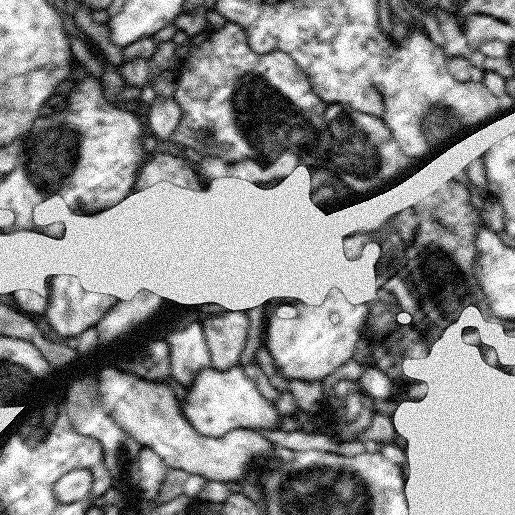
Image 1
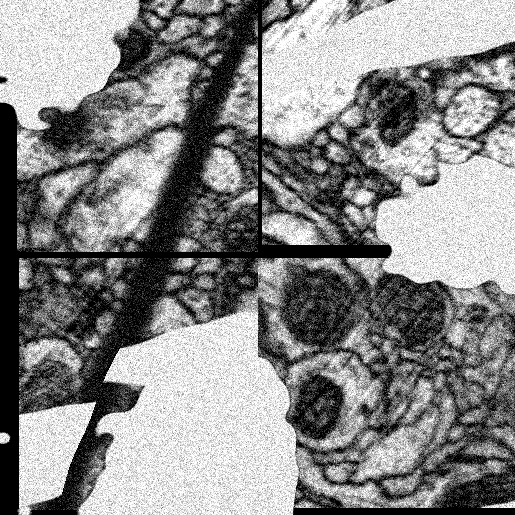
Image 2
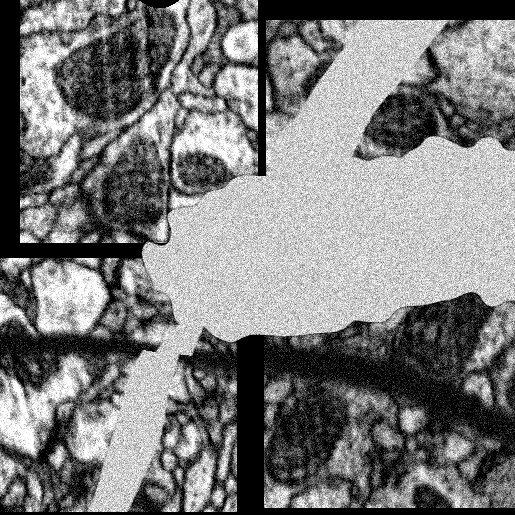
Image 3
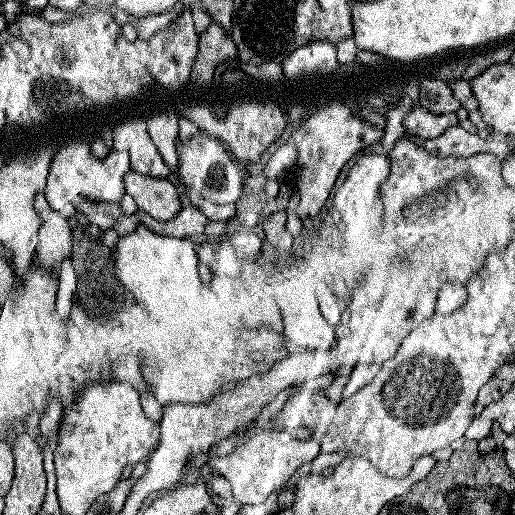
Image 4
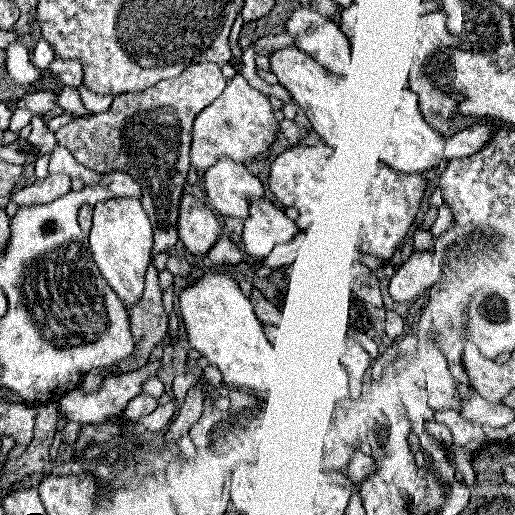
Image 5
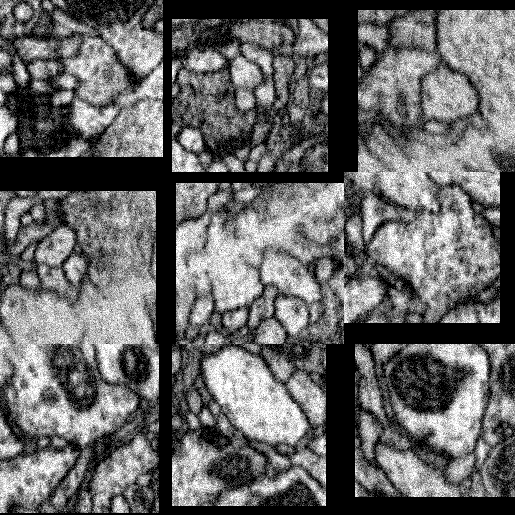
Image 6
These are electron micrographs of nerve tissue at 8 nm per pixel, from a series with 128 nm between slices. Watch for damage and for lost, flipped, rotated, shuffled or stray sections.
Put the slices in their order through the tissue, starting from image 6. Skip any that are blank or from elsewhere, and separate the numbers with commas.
6, 2, 5, 3, 1, 4

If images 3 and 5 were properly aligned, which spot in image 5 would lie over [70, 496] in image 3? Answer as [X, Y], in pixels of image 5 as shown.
[57, 448]

